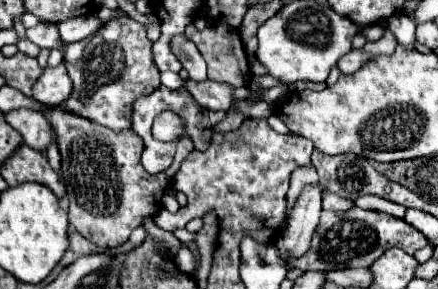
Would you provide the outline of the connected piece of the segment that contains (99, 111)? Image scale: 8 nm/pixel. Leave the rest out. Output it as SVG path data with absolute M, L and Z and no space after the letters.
M130 16L108 20L104 26L98 28L98 32L94 32L92 36L88 36L84 40L72 42L72 44L62 42L57 25L52 23L39 23L36 28L26 30L26 36L40 48L50 48L50 50L54 48L54 50L62 52L66 70L74 82L74 94L62 104L62 108L76 112L78 116L86 116L92 122L98 122L106 128L112 128L112 130L130 128L130 110L132 110L134 98L160 86L160 70L154 66L152 42L146 36L146 28L140 22L132 20Z

